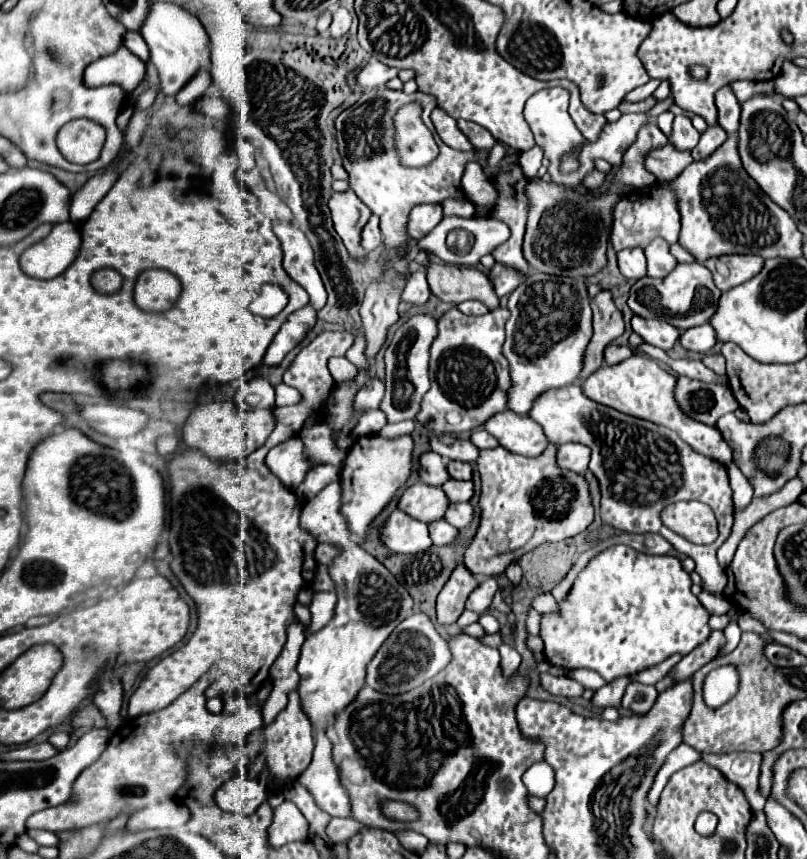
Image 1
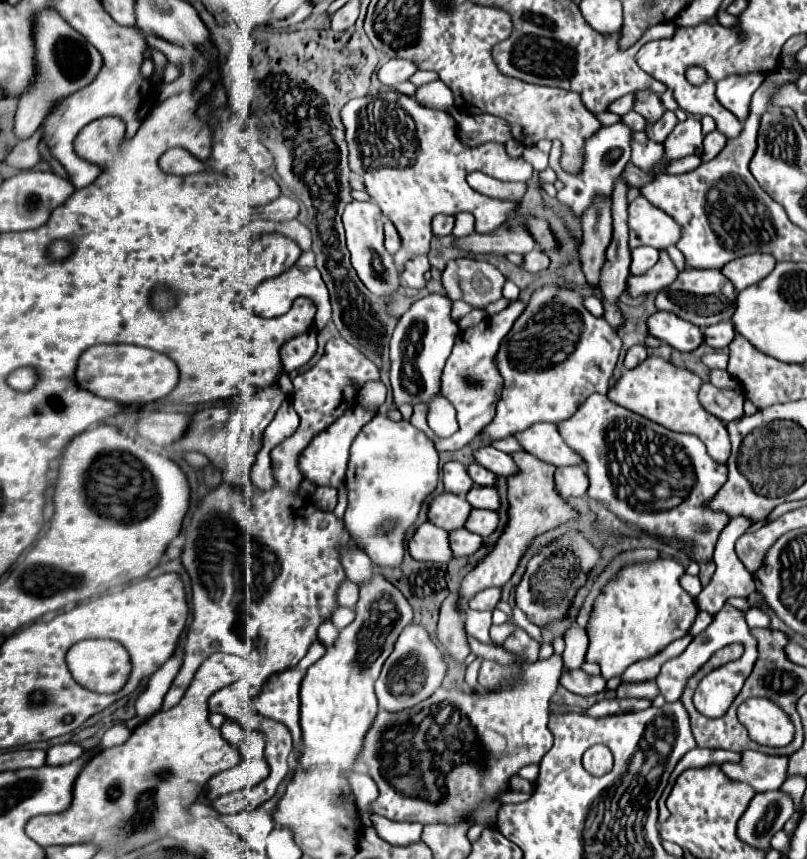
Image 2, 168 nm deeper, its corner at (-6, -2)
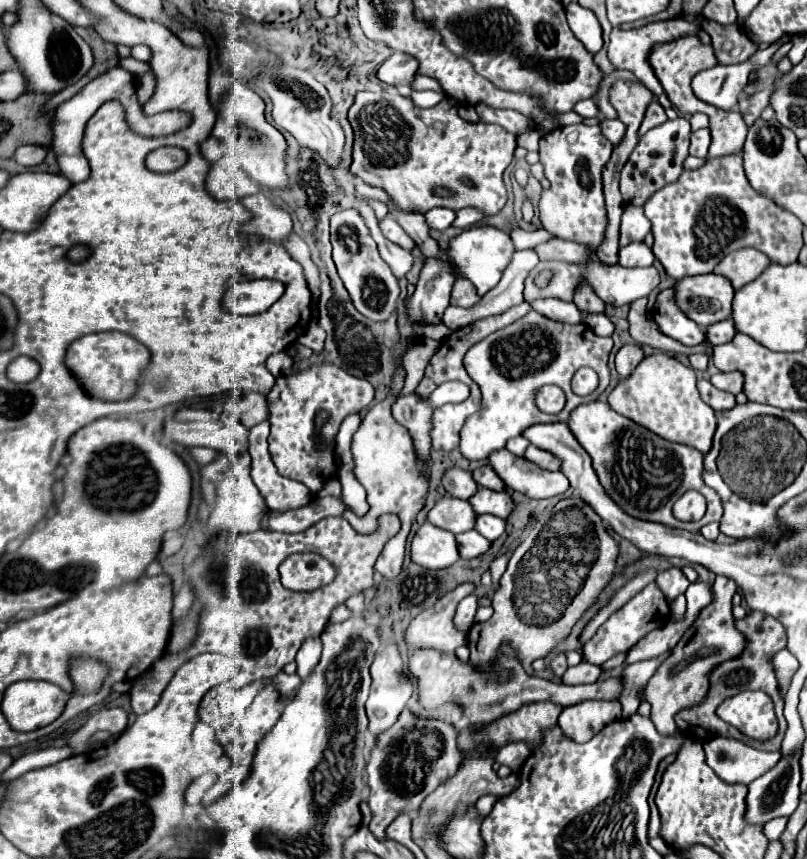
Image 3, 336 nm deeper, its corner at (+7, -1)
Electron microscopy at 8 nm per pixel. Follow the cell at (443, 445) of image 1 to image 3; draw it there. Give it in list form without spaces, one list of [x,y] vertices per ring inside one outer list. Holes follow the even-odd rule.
[[[500,449],[488,457],[488,465],[496,471],[496,475],[506,483],[506,487],[520,491],[532,499],[556,497],[568,491],[568,479],[556,471],[544,471],[526,461],[524,457],[516,457],[506,449]]]

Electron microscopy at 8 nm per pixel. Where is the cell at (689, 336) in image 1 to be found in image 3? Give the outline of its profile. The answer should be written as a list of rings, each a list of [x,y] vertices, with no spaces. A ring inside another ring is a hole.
[[[720,321],[716,325],[710,325],[706,329],[706,341],[710,341],[712,345],[720,345],[720,343],[728,343],[732,337],[736,335],[736,327],[734,321]]]

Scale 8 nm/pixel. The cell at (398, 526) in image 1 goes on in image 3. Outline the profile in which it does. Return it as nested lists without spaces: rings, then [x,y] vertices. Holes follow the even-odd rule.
[[[424,523],[412,543],[410,543],[410,559],[426,569],[446,569],[454,561],[458,561],[458,545],[450,531],[440,529],[432,523]]]

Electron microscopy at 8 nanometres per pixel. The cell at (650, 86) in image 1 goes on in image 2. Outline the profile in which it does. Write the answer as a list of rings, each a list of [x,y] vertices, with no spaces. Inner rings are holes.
[[[627,94],[627,96],[621,96],[617,100],[613,100],[609,106],[607,106],[607,112],[613,112],[613,114],[625,114],[633,108],[633,94]]]

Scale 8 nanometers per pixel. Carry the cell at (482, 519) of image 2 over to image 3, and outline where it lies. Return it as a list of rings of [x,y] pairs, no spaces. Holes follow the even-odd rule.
[[[476,515],[476,531],[484,535],[488,541],[498,539],[504,533],[504,519],[494,515]]]

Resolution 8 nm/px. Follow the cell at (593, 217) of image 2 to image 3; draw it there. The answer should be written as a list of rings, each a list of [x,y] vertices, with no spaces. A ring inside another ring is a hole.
[[[580,283],[576,287],[574,303],[582,311],[590,311],[590,313],[602,313],[604,311],[604,301],[600,301],[600,297],[596,297],[596,293],[592,291],[592,287],[588,283]]]

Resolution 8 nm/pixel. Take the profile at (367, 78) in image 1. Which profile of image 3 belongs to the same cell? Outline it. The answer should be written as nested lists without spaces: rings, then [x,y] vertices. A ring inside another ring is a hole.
[[[394,53],[376,69],[376,77],[388,85],[400,85],[400,83],[412,83],[416,71],[418,61],[414,57],[406,53]]]

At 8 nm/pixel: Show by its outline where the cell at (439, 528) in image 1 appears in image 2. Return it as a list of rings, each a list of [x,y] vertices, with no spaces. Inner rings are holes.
[[[453,530],[451,532],[451,546],[455,556],[471,556],[481,548],[483,538],[469,530]]]

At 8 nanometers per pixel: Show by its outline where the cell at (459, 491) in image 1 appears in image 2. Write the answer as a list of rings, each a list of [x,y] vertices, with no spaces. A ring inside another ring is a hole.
[[[473,486],[473,490],[469,490],[467,500],[473,508],[485,508],[485,510],[499,510],[501,500],[495,488],[481,488],[481,486]]]

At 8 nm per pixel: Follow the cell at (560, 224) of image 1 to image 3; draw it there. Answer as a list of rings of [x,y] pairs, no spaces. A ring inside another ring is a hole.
[[[652,101],[652,103],[648,105],[648,109],[646,109],[646,115],[644,115],[644,121],[642,121],[642,125],[640,125],[638,135],[642,137],[646,131],[650,131],[650,129],[662,125],[666,119],[668,119],[668,117],[666,117],[662,105],[660,105],[658,101]]]

